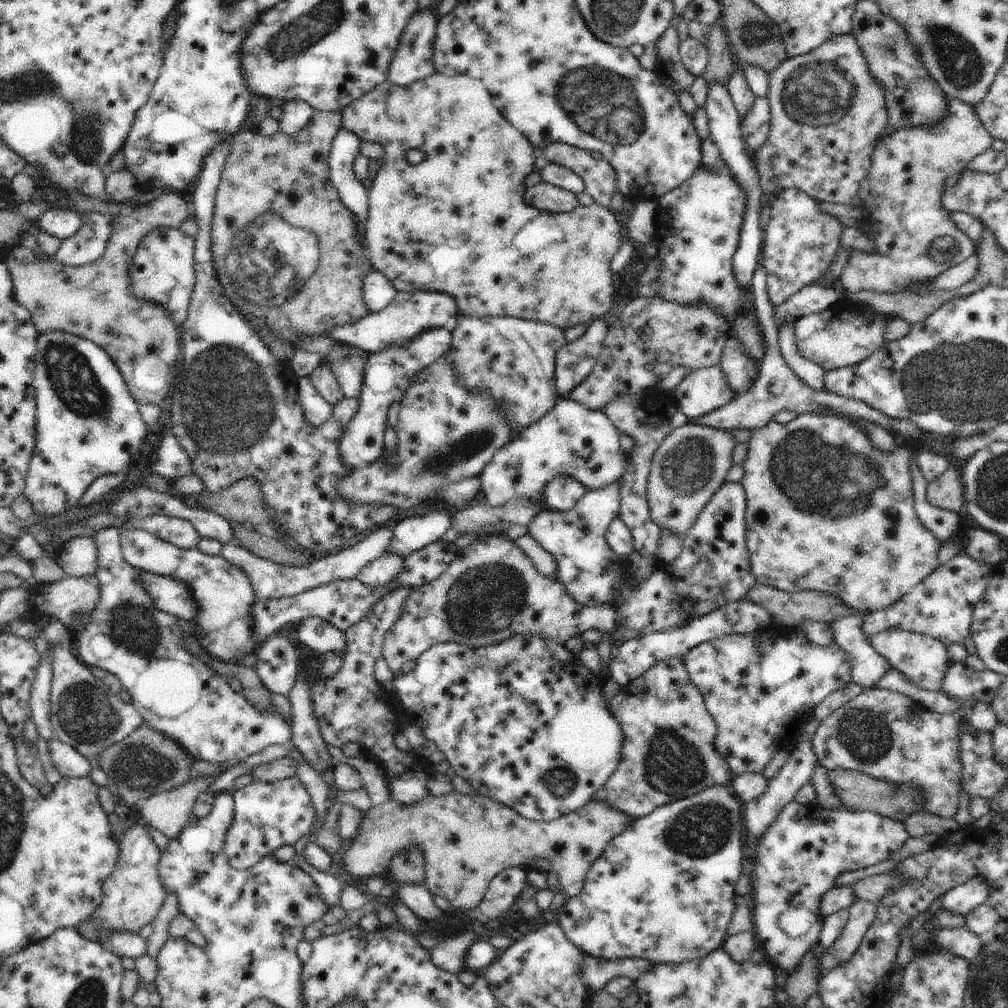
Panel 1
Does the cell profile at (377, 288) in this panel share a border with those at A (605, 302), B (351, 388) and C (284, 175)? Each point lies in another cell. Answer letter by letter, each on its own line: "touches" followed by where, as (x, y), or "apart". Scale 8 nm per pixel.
A: touches (386, 278)
B: apart
C: touches (361, 291)

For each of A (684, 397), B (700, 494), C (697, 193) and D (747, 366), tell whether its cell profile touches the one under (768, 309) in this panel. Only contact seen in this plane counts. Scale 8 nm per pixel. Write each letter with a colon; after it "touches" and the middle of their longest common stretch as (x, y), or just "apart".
A: touches (714, 410)
B: touches (709, 426)
C: touches (752, 299)
D: touches (751, 383)

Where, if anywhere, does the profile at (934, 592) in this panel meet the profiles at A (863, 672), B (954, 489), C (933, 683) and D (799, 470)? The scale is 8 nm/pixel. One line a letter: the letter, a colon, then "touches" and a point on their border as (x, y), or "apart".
A: touches (862, 631)
B: apart
C: touches (911, 631)
D: touches (904, 594)

